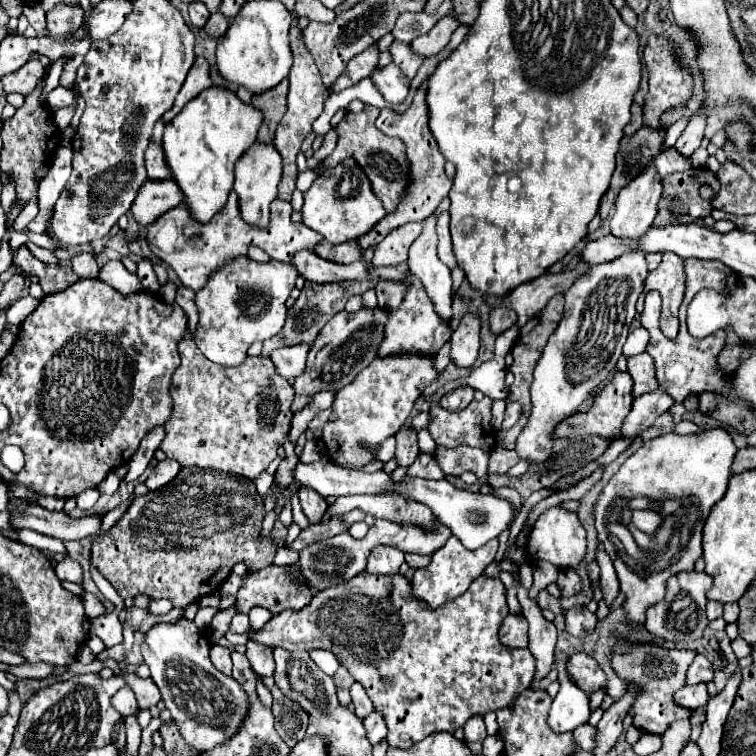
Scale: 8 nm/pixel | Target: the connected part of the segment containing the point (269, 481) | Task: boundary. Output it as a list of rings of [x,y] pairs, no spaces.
[[[266,471],[262,472],[255,480],[255,486],[260,496],[264,497],[273,484],[273,475],[270,475]]]

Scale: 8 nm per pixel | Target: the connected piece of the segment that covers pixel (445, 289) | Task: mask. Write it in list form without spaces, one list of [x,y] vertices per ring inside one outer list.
[[[431,214],[423,220],[423,230],[417,240],[409,248],[407,266],[409,270],[421,278],[429,298],[437,302],[437,314],[441,318],[451,318],[451,274],[449,268],[437,258],[437,234],[435,234],[437,216]]]

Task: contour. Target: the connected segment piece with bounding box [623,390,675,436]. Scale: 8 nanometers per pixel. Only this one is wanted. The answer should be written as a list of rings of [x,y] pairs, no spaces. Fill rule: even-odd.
[[[653,390],[649,394],[637,396],[629,416],[623,422],[623,436],[639,436],[643,430],[653,426],[653,422],[673,404],[673,398],[663,390]]]

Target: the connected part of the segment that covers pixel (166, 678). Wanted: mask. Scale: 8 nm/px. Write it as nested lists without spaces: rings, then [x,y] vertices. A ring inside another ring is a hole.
[[[187,618],[177,624],[155,624],[141,644],[143,662],[151,670],[153,682],[159,686],[165,706],[169,708],[173,722],[181,728],[181,736],[199,754],[211,750],[219,742],[225,742],[233,730],[237,730],[241,718],[245,718],[245,692],[233,678],[217,674],[209,662],[209,636],[189,622]]]

